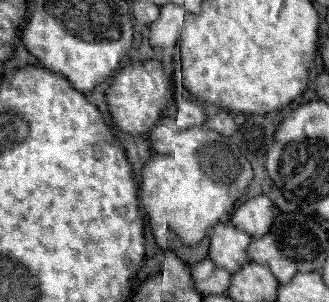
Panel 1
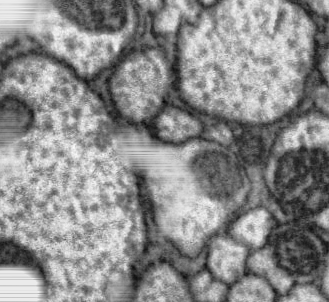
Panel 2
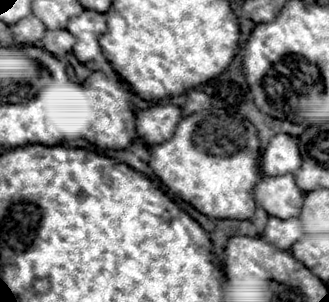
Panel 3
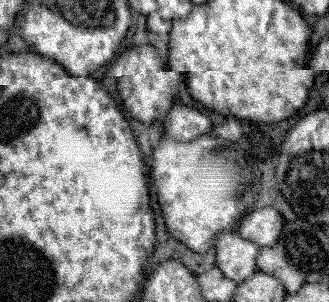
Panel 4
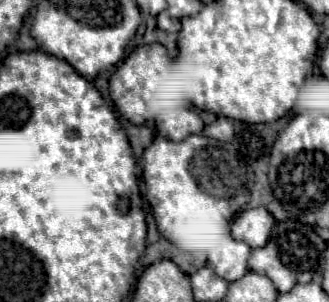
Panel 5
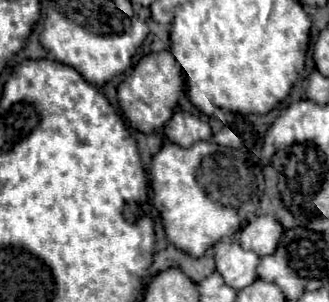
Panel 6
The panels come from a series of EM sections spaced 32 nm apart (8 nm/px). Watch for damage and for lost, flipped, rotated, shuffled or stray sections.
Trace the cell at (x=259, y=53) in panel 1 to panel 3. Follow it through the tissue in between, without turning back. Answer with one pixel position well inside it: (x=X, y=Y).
(x=172, y=28)

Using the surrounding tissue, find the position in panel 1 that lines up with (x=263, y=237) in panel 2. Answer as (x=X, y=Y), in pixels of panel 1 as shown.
(x=265, y=225)

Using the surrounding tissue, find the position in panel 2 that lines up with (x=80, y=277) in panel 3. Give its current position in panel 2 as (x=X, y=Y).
(x=20, y=197)

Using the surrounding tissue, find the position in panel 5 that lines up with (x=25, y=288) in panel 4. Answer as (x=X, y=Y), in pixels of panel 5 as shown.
(x=16, y=289)

